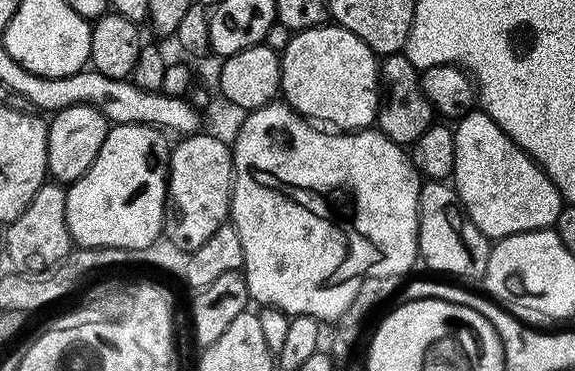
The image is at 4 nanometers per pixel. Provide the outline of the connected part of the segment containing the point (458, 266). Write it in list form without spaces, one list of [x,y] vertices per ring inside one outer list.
[[[442,179],[426,180],[418,188],[417,209],[419,210],[418,258],[421,263],[440,271],[435,273],[443,277],[482,280],[489,265],[489,253],[493,243],[481,233],[481,229],[477,229],[477,225],[473,225],[454,186]]]

